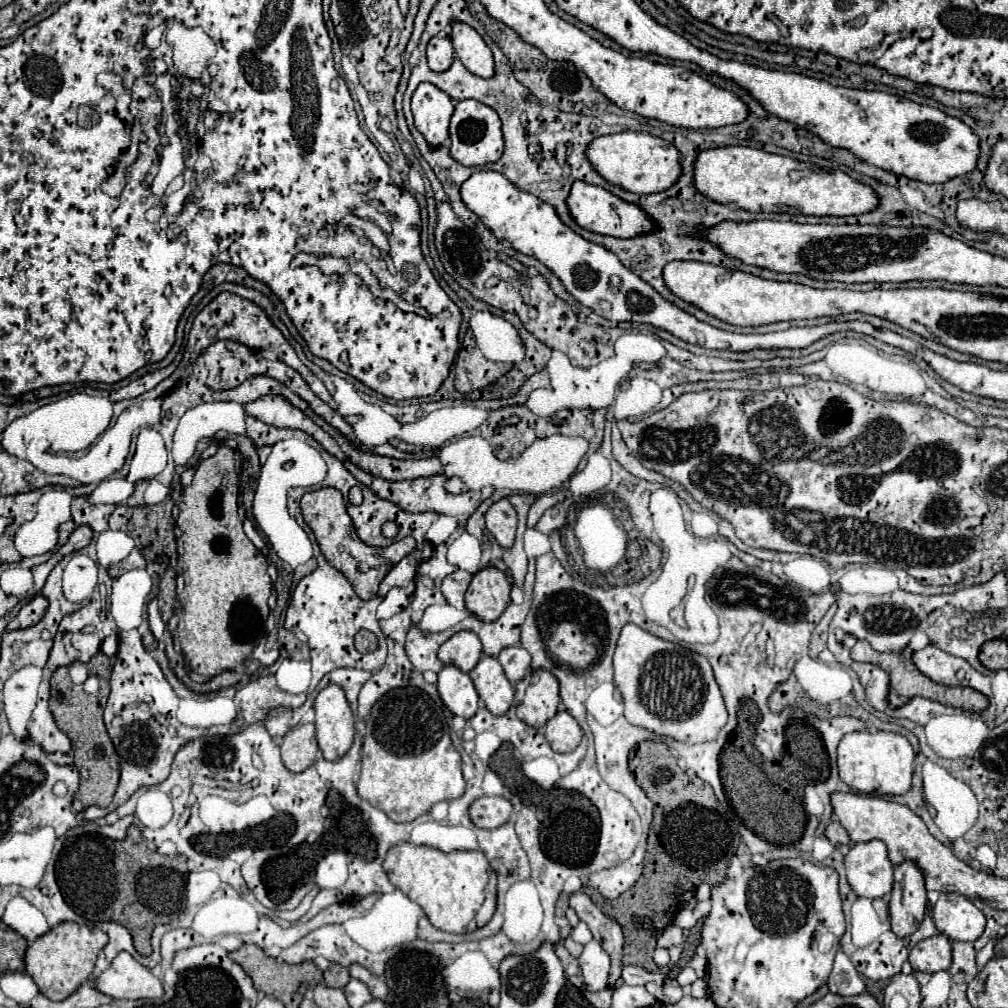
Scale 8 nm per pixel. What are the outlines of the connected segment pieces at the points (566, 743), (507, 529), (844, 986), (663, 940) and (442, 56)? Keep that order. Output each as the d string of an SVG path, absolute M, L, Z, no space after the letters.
M557 712L545 728L545 738L555 752L571 752L583 738L577 720L569 712Z
M501 498L489 506L485 514L485 526L503 548L513 546L513 538L517 530L517 512L507 498Z
M837 952L835 956L835 964L827 980L827 986L829 986L829 992L839 994L839 996L855 996L855 994L865 992L863 978L859 976L855 966L843 952Z
M667 926L665 930L661 930L659 932L659 936L657 936L657 946L679 946L679 944L683 944L683 940L685 940L685 934L683 934L683 930L681 928L677 928L677 926Z
M435 36L427 44L427 62L429 68L437 74L449 70L453 62L453 44L447 36Z

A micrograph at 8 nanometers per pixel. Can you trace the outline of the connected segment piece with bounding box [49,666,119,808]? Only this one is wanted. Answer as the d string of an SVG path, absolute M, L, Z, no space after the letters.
M57 668L51 676L51 700L49 708L55 716L55 722L59 730L63 730L69 740L71 740L71 750L75 758L75 766L81 772L81 786L77 790L77 798L83 802L83 806L99 806L107 808L117 782L119 782L119 772L113 772L113 742L107 734L107 728L103 724L103 708L99 704L97 694L87 694L81 686L73 684L69 678L69 668Z

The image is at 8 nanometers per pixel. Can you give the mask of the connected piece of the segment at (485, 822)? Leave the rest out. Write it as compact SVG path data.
M503 796L477 798L469 808L471 822L477 828L499 828L501 824L505 824L509 820L511 812L513 812L513 806Z

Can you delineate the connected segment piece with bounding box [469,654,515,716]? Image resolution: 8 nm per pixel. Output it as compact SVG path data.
M487 654L481 656L481 660L469 672L469 676L477 688L479 698L485 702L485 706L489 708L491 714L499 716L511 708L515 688L505 678L505 672L503 672L501 664L497 662L497 658L487 656Z

